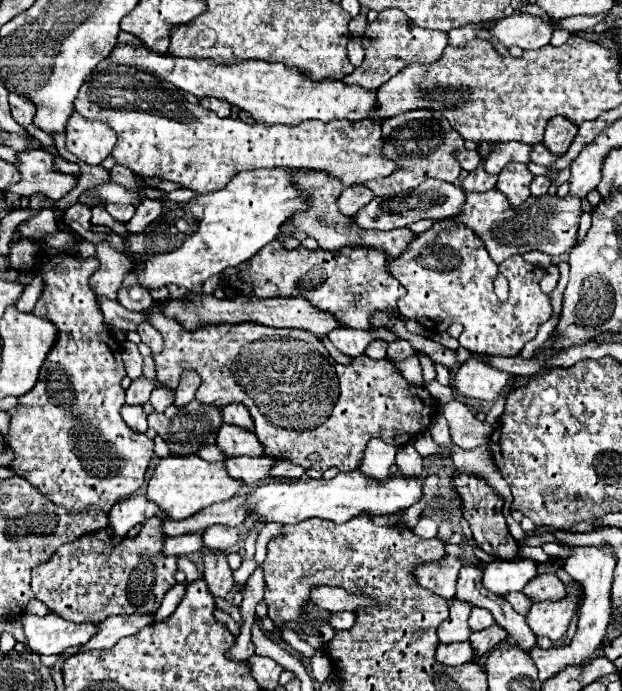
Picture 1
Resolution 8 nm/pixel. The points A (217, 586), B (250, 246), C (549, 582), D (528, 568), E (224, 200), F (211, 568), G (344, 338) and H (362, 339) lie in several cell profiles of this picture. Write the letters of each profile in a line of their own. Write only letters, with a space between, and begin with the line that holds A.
A F
B E
C
D
G H

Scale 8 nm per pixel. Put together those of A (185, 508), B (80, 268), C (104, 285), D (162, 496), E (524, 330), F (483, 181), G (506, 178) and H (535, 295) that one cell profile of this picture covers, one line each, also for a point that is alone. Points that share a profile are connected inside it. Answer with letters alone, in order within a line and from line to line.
A D
B
C
E H
F
G

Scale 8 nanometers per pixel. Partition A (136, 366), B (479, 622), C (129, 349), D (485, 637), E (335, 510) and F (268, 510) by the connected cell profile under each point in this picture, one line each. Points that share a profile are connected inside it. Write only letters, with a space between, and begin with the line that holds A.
A C
B
D
E F

